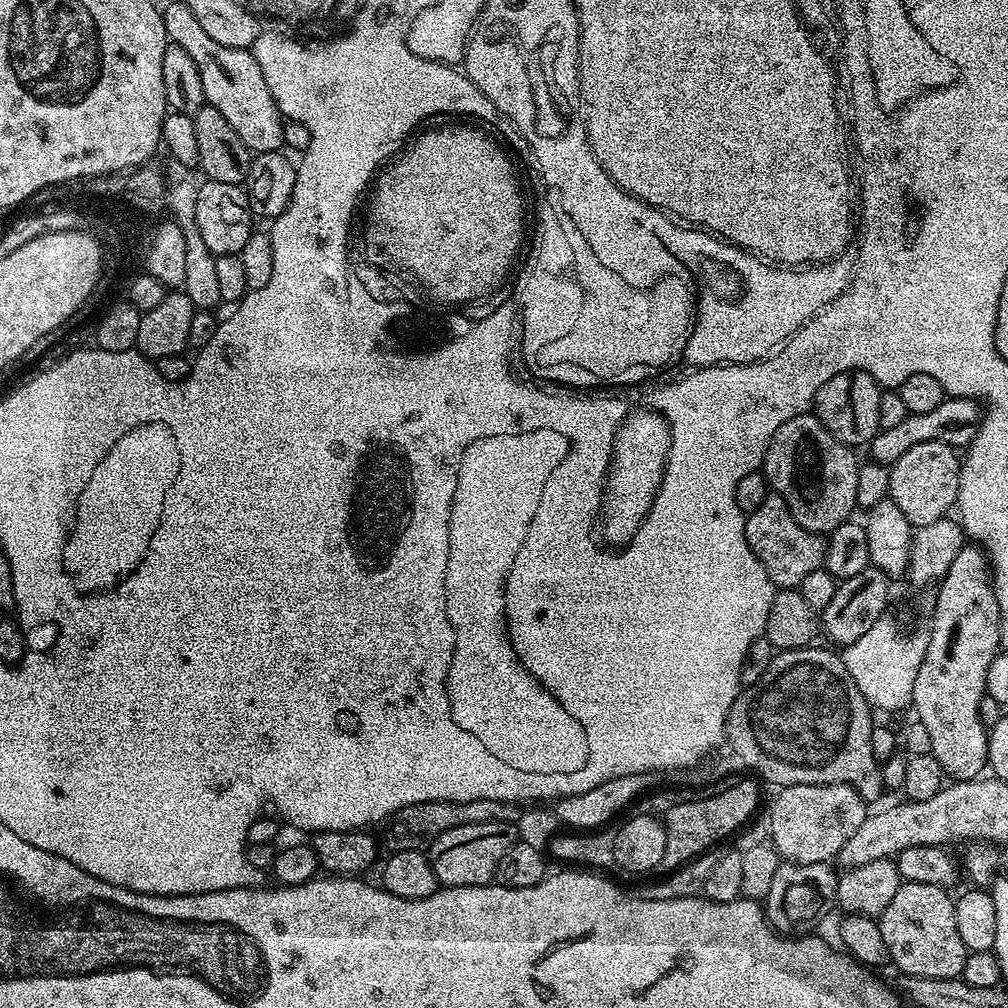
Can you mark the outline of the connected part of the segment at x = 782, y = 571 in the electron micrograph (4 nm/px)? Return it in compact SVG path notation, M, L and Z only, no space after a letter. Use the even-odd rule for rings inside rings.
M769 494L758 506L758 510L747 513L746 542L754 550L754 558L762 562L770 582L780 590L799 589L802 578L807 578L814 570L824 567L825 537L798 526L798 518L790 514L790 506L781 496Z

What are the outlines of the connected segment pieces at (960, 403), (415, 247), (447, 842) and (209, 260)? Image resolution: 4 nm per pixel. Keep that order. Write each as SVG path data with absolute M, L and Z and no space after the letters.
M966 396L946 398L942 406L929 410L927 414L909 414L902 418L902 422L898 422L898 426L881 428L870 445L871 459L875 463L891 466L898 462L898 458L902 458L902 454L906 454L906 450L918 446L918 442L942 442L960 450L972 443L981 423L982 408L977 401Z
M448 118L443 122L445 124L440 124L437 128L426 129L421 136L413 135L407 141L408 149L404 153L401 151L375 177L370 188L372 201L368 204L368 217L362 220L362 227L368 232L368 256L372 256L376 264L384 264L388 272L394 273L394 278L404 287L407 296L424 296L424 300L456 300L462 306L468 306L471 300L486 299L491 292L496 292L503 286L504 279L509 279L513 271L512 264L521 255L520 243L524 240L524 196L520 193L520 180L516 177L516 168L512 165L511 158L482 129L475 128L480 126L460 118Z
M486 822L470 826L454 826L454 830L446 830L442 838L433 842L426 855L432 863L437 881L443 887L482 886L496 880L498 862L502 862L506 850L510 850L510 846L517 843L517 840L518 836L512 824Z
M169 159L167 163L168 202L166 208L169 213L172 211L171 219L183 230L186 238L186 278L182 285L182 291L188 295L196 309L212 310L217 307L215 304L221 303L221 298L218 294L218 277L216 277L214 267L217 256L210 250L210 246L206 246L206 242L202 242L202 234L198 234L196 225L196 207L198 206L198 190L201 181L196 180L197 173L193 169L182 166L182 162Z

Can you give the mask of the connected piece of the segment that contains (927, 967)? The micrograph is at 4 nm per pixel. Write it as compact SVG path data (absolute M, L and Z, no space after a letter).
M901 883L898 894L890 898L890 906L880 912L878 923L889 961L896 963L901 973L938 979L954 979L963 973L970 953L962 946L958 926L954 923L954 900L945 889Z

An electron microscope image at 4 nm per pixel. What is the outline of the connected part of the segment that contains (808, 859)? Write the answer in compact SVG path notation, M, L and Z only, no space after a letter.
M790 784L783 785L779 792L781 794L770 810L770 840L773 848L789 863L820 864L837 857L845 842L862 826L868 813L867 801L851 784Z

